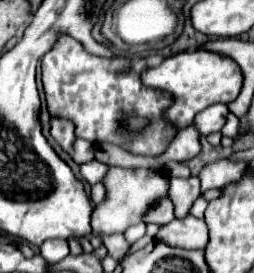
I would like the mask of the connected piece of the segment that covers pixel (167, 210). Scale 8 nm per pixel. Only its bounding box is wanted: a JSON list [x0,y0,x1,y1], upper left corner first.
[143,198,175,226]

